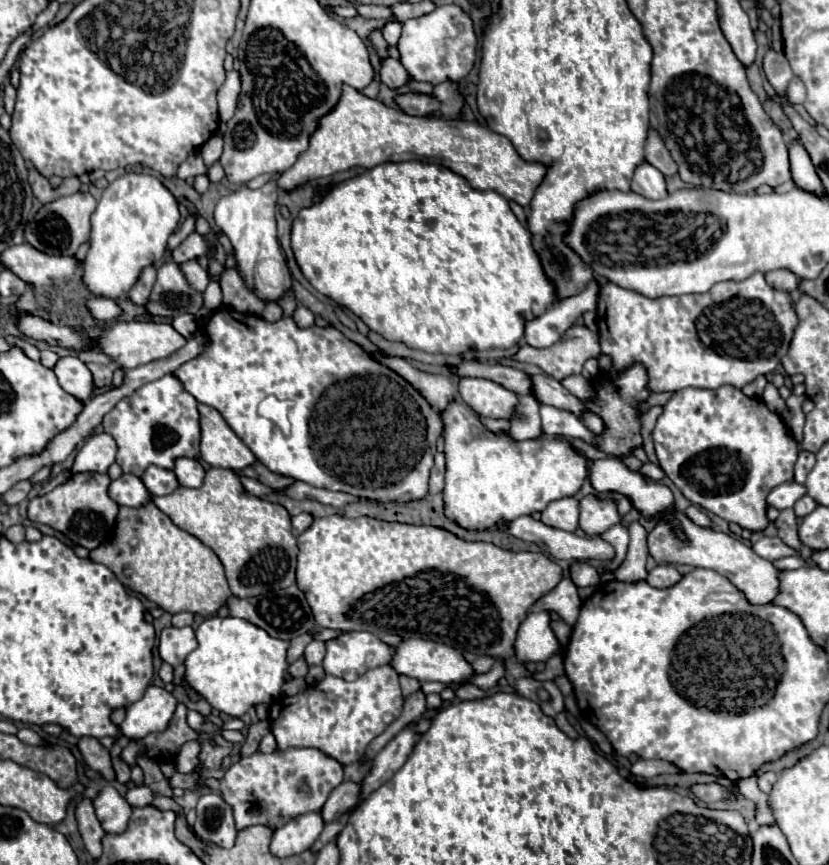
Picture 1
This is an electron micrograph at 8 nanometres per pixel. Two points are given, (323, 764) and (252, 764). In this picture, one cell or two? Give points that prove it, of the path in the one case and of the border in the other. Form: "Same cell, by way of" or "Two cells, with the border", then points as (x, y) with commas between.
Same cell, by way of (287, 765)

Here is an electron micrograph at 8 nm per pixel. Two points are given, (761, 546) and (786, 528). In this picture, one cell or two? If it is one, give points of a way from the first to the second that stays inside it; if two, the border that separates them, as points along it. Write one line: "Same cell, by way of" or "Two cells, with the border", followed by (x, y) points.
Two cells, with the border (777, 536), (779, 536), (783, 540), (783, 543), (786, 543), (789, 547), (791, 547), (791, 549), (794, 549), (798, 552), (803, 552)

